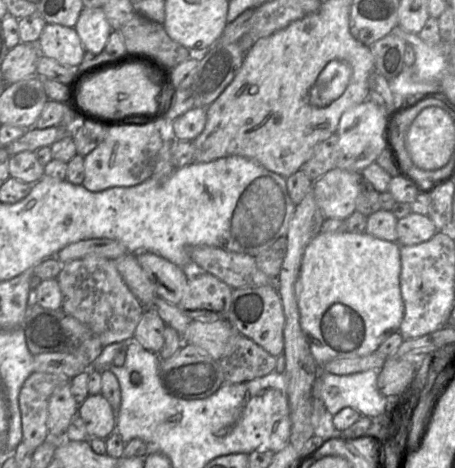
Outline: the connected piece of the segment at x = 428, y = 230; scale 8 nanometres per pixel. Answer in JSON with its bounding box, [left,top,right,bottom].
[397,212,437,245]

